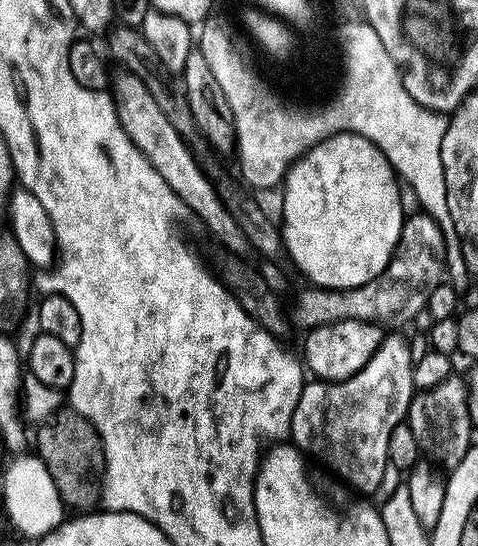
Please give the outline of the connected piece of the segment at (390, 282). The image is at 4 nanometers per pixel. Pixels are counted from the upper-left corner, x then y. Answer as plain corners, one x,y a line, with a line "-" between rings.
415,211
412,217
410,214
403,222
395,253
377,280
359,289
307,287
299,297
299,306
295,309
296,319
307,331
347,320
367,321
380,327
409,324
418,313
422,314
426,310
429,295
444,280
443,256
447,253
447,245
439,229
442,229
440,222
426,213

